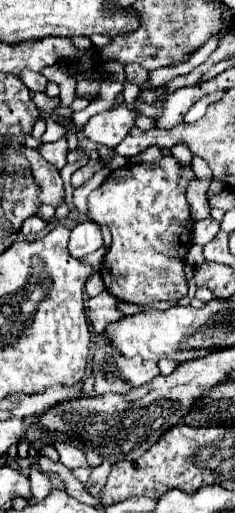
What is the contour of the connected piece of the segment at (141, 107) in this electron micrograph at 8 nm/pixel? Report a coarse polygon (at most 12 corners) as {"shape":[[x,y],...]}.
{"shape":[[165,97],[155,105],[145,105],[137,101],[137,111],[155,119],[161,113],[161,103]]}

